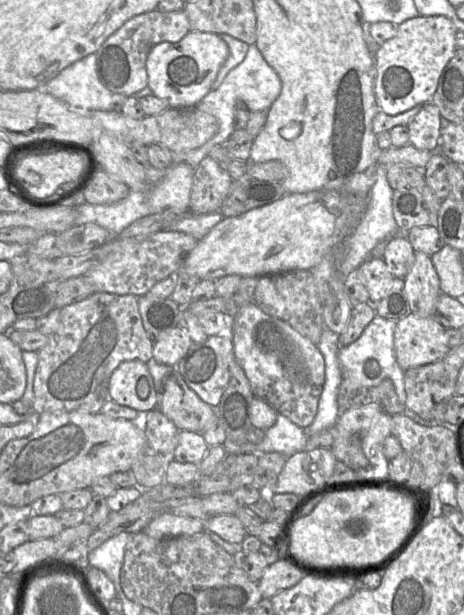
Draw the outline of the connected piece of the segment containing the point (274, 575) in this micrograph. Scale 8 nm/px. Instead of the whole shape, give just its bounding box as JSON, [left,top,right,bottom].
[258,560,304,599]

